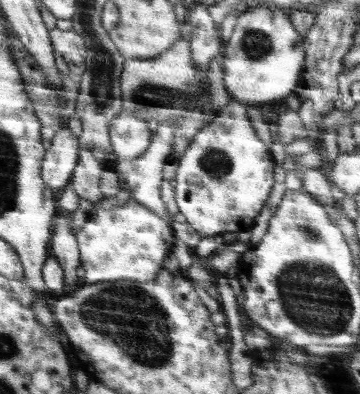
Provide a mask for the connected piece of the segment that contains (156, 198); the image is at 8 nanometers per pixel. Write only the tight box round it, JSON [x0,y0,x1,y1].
[107,123,174,223]

